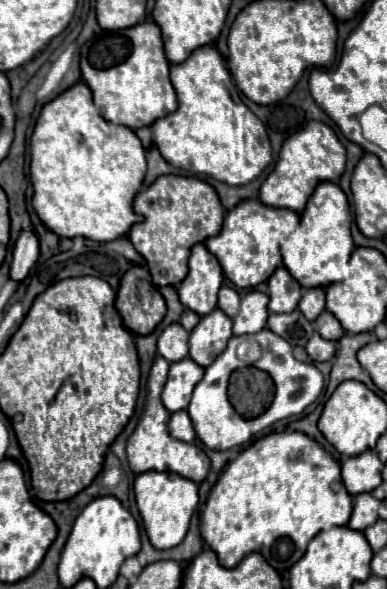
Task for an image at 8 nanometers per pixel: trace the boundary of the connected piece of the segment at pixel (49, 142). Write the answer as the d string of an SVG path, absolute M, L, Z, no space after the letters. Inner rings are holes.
M75 83L41 109L31 135L29 177L33 183L33 209L37 217L59 237L85 237L91 241L115 241L125 237L139 221L139 215L133 211L133 199L143 185L145 173L147 161L139 137L129 127L109 123L101 117L85 83Z

